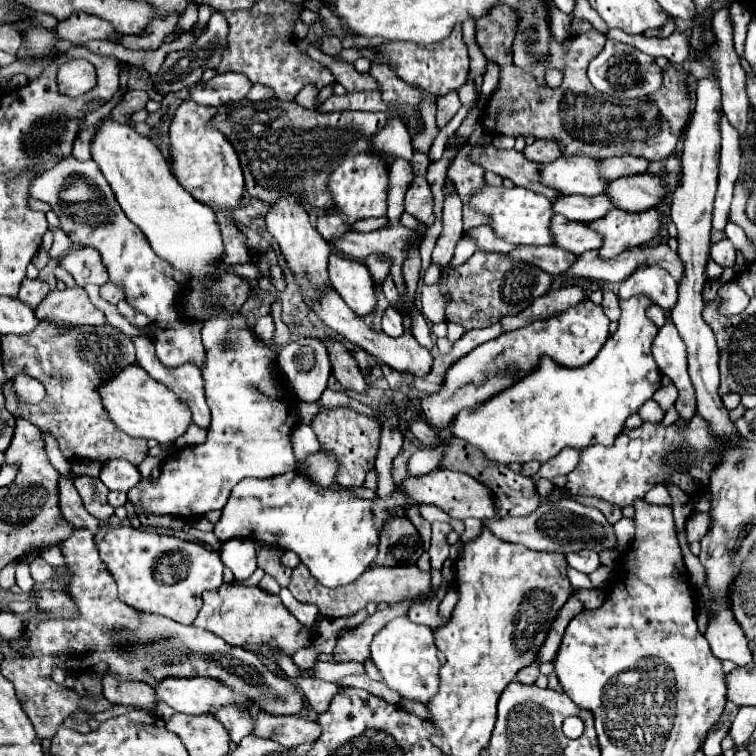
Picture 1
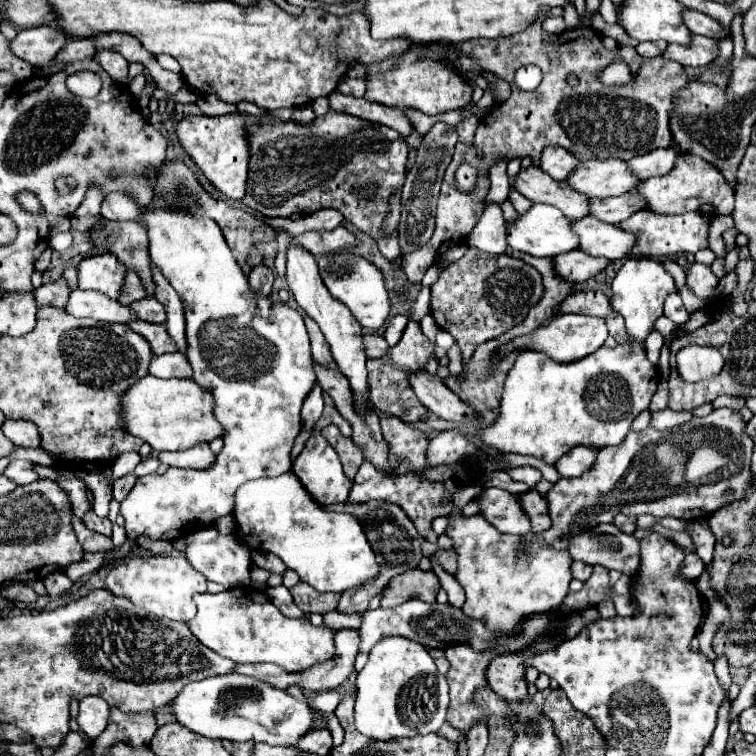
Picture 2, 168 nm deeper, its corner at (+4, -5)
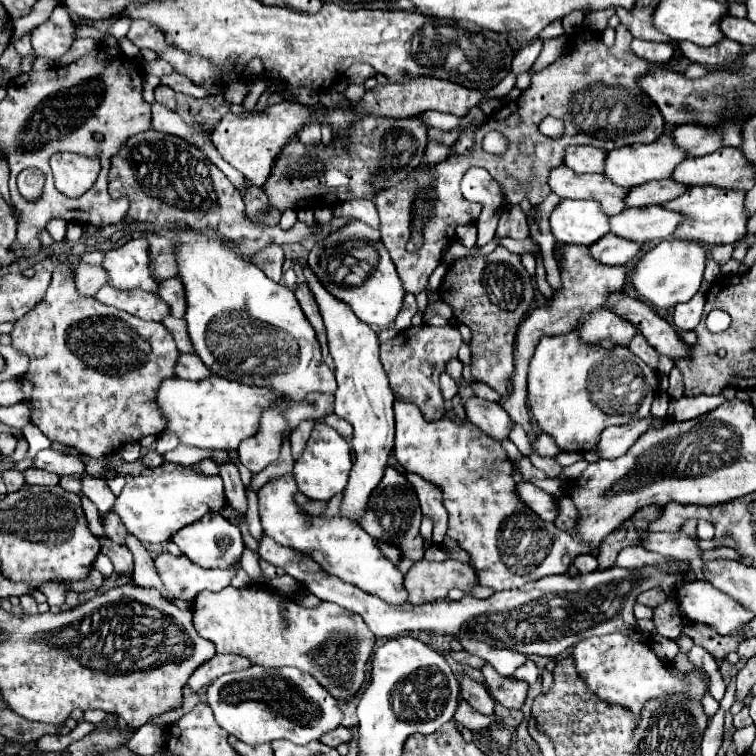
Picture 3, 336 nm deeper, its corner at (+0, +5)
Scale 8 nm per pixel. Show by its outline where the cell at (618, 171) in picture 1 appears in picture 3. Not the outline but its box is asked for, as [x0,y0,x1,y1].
[671,125,721,157]

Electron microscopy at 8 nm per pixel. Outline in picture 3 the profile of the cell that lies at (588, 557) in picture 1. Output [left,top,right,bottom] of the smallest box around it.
[573,553,597,573]

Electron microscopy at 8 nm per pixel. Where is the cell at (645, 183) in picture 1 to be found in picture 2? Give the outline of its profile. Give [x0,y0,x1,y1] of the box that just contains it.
[637,155,735,215]

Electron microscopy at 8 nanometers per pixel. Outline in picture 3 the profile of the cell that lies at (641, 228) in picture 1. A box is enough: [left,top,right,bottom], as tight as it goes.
[663,187,747,249]

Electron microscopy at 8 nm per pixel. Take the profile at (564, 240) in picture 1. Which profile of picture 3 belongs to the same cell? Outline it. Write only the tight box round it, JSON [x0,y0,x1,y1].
[611,205,683,243]

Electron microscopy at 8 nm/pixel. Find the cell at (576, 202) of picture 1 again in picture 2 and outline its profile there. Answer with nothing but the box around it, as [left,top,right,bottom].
[591,193,647,225]

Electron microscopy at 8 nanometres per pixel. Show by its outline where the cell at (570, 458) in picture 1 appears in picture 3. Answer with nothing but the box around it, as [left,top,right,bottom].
[591,417,665,459]

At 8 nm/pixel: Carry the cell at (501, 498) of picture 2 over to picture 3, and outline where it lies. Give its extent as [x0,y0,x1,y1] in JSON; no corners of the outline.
[517,483,557,521]

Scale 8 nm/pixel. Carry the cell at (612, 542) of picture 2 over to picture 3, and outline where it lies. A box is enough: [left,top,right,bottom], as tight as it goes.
[639,531,707,581]

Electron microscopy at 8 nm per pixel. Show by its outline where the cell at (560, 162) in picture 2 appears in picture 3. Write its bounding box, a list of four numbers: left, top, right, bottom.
[563,145,605,173]

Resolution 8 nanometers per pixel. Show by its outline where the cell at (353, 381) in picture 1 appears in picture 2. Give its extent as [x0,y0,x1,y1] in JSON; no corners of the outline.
[303,315,337,369]

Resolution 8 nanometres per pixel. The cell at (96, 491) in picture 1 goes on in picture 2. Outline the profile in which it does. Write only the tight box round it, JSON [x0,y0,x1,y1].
[85,509,111,535]

